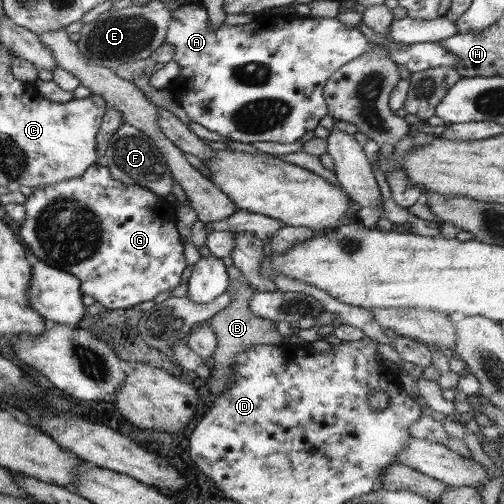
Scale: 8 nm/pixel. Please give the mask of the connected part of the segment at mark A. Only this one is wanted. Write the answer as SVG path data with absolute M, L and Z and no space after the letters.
M200 2L181 5L170 12L170 17L164 43L174 48L173 62L180 66L176 78L184 90L182 95L176 96L180 106L192 122L232 141L248 144L280 142L289 146L313 131L328 114L323 89L332 74L354 58L380 46L368 41L358 27L346 27L332 18L294 16L292 22L276 18L276 24L261 24L254 20L239 26L222 22L221 26L213 27Z

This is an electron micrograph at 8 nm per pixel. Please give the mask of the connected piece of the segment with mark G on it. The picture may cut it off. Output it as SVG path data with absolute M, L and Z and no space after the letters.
M106 164L96 165L82 176L40 185L24 201L26 219L20 225L20 238L32 254L52 268L69 272L81 282L81 293L98 300L106 308L132 308L180 286L186 266L184 242L176 220L164 214L166 202L159 194L138 184L126 184L110 173Z

